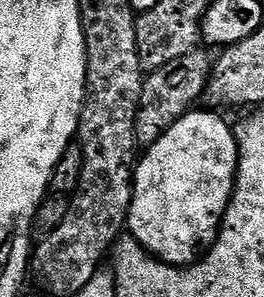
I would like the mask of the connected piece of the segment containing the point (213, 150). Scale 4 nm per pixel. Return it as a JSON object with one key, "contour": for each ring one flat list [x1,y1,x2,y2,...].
{"contour":[[191,110,185,116,181,116,176,123,164,135,161,136,155,144,149,145,145,149,146,152,141,153,140,159,137,161,134,169,134,197,130,203,130,218,128,221,129,235,135,236,136,239,146,247,146,251,151,256,161,260,164,264,172,264,175,266,189,266,199,258,206,255,210,251,210,247,216,242,218,231,222,229,222,219,230,205,230,199,234,193,234,180,238,176,238,147,234,141,233,127,228,123,225,124,220,117,217,116,217,111,206,110,210,112,198,112,199,110]]}

